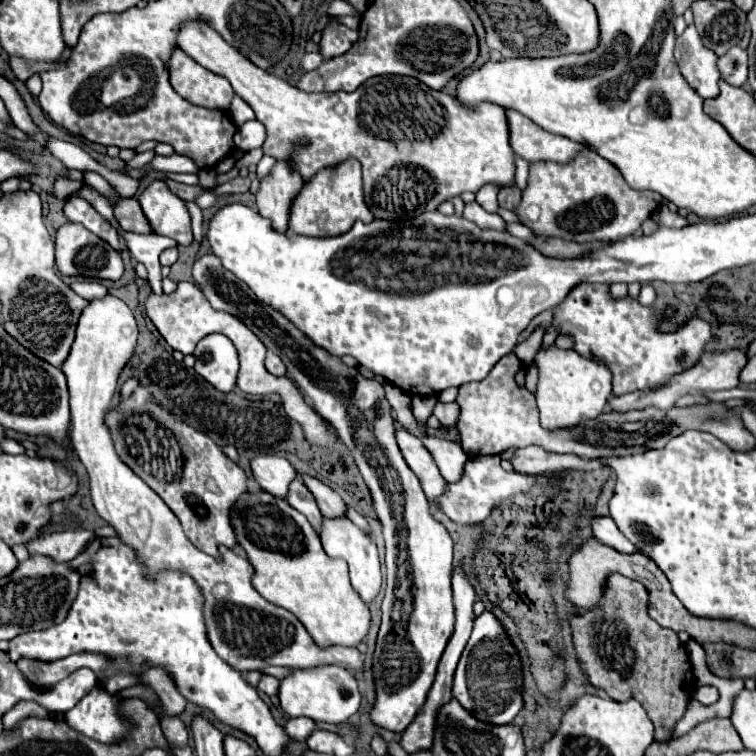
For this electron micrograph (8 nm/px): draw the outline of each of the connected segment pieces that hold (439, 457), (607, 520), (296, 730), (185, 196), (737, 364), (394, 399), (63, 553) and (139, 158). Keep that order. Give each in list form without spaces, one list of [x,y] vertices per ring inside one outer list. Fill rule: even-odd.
[[[427,436],[421,440],[427,446],[427,450],[431,452],[431,456],[435,458],[435,462],[447,482],[455,482],[455,480],[459,480],[459,476],[463,476],[463,464],[467,462],[469,456],[463,452],[463,448],[459,444],[445,442],[435,436]]]
[[[603,516],[603,518],[595,518],[593,524],[593,534],[599,542],[615,548],[617,552],[625,552],[625,554],[631,554],[631,552],[637,552],[637,548],[623,536],[623,532],[619,532],[617,524],[611,520],[611,516]]]
[[[291,718],[287,724],[285,724],[285,732],[293,738],[293,740],[299,740],[299,742],[305,742],[309,738],[309,734],[315,730],[315,722],[311,718]]]
[[[164,179],[164,181],[169,189],[184,201],[194,201],[198,195],[207,191],[199,185],[189,186],[171,179]]]
[[[729,350],[729,352],[721,352],[721,354],[705,354],[697,366],[693,366],[687,372],[675,374],[667,384],[663,384],[663,388],[655,388],[655,390],[647,390],[647,392],[633,392],[627,396],[611,396],[609,400],[609,408],[615,412],[631,412],[631,410],[643,410],[649,406],[655,406],[659,410],[669,410],[675,406],[675,402],[681,396],[693,394],[693,392],[717,392],[717,390],[727,390],[727,388],[735,388],[737,386],[737,378],[741,368],[747,364],[745,352],[741,350]]]
[[[385,384],[385,392],[387,392],[389,404],[393,406],[393,410],[395,410],[395,414],[397,414],[397,420],[405,426],[405,430],[409,430],[411,434],[415,434],[415,436],[421,438],[419,428],[417,428],[417,424],[415,424],[415,418],[413,418],[413,414],[411,414],[411,408],[409,408],[411,398],[409,398],[401,388],[395,388],[393,384]]]
[[[89,530],[59,532],[59,534],[53,534],[53,536],[37,538],[35,542],[29,544],[29,552],[47,554],[55,562],[69,562],[85,548],[85,544],[91,542],[91,538],[95,538],[95,534],[89,532]]]
[[[153,150],[145,151],[143,153],[136,155],[133,159],[128,161],[127,165],[128,167],[134,169],[142,168],[144,165],[152,161],[154,156],[155,156],[155,152]]]

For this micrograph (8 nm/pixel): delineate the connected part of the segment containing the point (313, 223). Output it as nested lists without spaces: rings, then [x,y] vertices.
[[[351,158],[339,166],[325,168],[311,182],[303,184],[303,190],[293,200],[291,220],[287,236],[311,236],[311,238],[331,238],[349,232],[355,220],[371,222],[373,214],[365,206],[361,188],[361,164]]]

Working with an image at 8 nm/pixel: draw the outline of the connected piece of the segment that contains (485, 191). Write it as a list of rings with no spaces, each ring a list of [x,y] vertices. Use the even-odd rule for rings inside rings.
[[[486,184],[477,192],[477,202],[487,210],[487,212],[497,212],[499,204],[497,204],[497,192],[500,188],[493,184]]]

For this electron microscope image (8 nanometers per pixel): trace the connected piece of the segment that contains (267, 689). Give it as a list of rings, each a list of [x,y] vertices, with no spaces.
[[[263,676],[261,682],[257,684],[257,688],[263,690],[267,696],[275,696],[275,694],[279,694],[279,680],[273,676]]]

